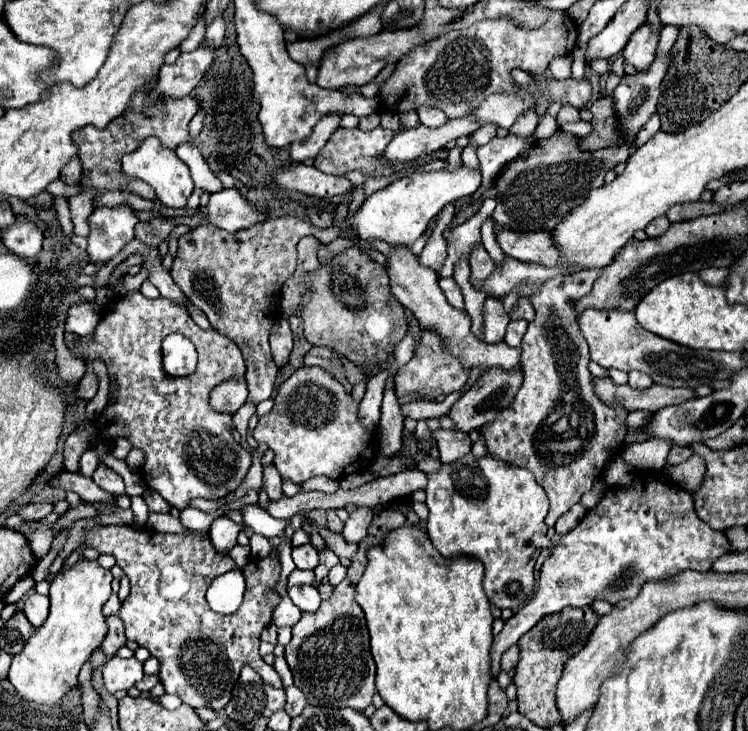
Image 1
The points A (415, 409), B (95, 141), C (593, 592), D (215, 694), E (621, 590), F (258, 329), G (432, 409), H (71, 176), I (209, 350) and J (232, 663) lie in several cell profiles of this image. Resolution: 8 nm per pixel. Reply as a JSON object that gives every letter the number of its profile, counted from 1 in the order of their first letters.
{"A":1,"B":2,"C":3,"D":4,"E":3,"F":5,"G":1,"H":6,"I":7,"J":4}

